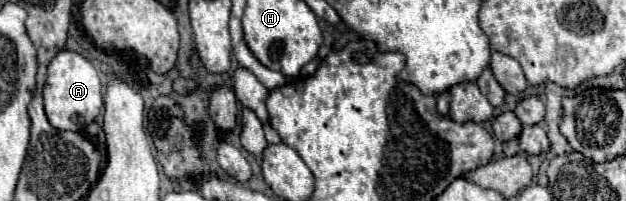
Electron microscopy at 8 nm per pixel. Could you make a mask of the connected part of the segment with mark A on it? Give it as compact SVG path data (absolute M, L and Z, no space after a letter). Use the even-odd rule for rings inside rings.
M61 49L47 67L43 101L45 101L47 119L53 127L67 129L67 131L85 131L85 127L91 121L95 121L95 117L101 113L101 107L103 107L101 81L91 61L85 59L81 53Z

